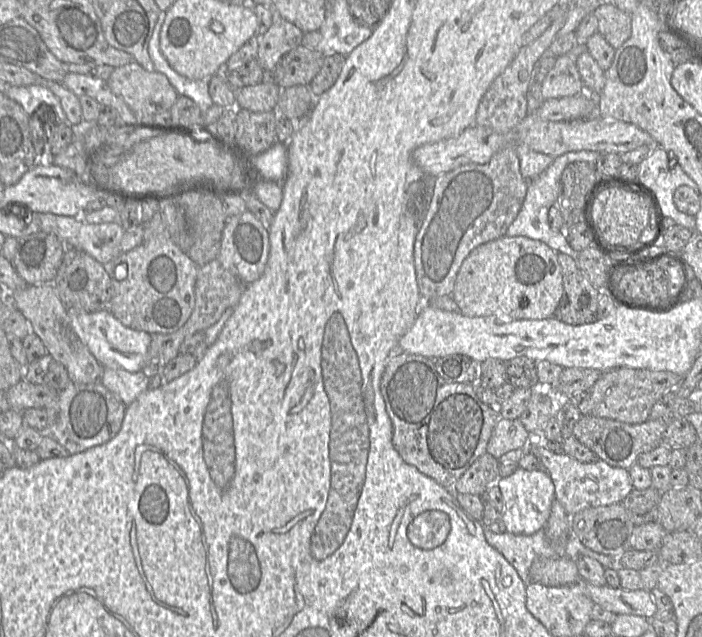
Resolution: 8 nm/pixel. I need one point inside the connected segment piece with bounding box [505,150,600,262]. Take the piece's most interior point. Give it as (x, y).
(532, 220)

